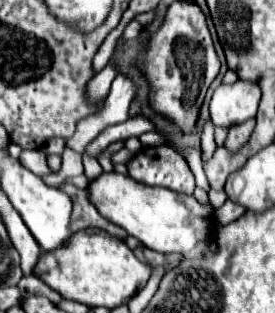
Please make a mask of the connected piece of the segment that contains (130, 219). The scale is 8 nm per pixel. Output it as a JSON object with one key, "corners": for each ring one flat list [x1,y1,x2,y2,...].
{"corners":[[102,172,98,178,90,180,88,184,88,198,90,202,96,206,96,210,108,218,110,222,118,224,120,228,124,228,130,236,138,238,146,248,158,250,158,252,180,252,184,258,200,258,206,250,212,250,214,244,210,242,212,236,212,206,202,206,194,196,184,196,166,188,154,188,154,186,146,186,140,184,136,180,132,180,130,176,118,174,118,172]]}

